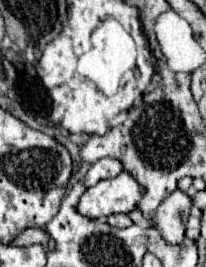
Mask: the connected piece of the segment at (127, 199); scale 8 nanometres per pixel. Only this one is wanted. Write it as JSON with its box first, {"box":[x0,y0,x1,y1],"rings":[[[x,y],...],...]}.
{"box":[77,171,143,219],"rings":[[[121,171],[113,179],[103,179],[95,187],[89,187],[77,209],[85,217],[105,219],[113,213],[131,213],[137,209],[139,199],[143,197],[143,185],[127,171]]]}

